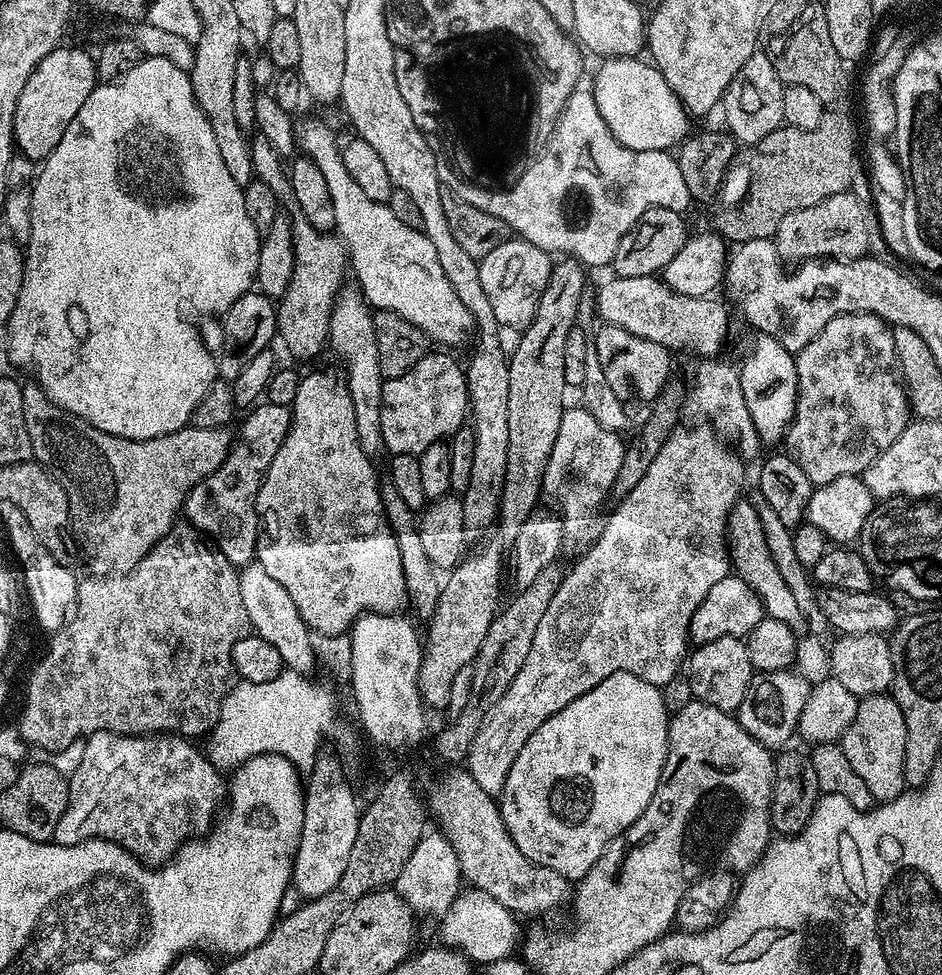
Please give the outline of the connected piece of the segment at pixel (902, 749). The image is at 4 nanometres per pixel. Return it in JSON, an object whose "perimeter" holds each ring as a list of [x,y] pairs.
{"perimeter":[[[891,694],[863,697],[856,705],[856,717],[852,719],[852,725],[845,730],[838,743],[850,766],[854,766],[858,778],[866,782],[866,790],[870,790],[873,801],[887,802],[906,791],[906,718],[902,718],[902,710]]]}

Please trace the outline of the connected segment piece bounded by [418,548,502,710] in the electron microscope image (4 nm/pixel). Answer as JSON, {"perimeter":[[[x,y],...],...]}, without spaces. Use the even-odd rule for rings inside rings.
{"perimeter":[[[486,548],[474,556],[465,555],[464,559],[447,573],[443,585],[438,606],[434,606],[434,614],[426,621],[428,636],[426,632],[422,640],[424,657],[418,674],[421,701],[429,709],[440,710],[447,709],[450,690],[454,686],[458,670],[469,667],[475,660],[482,646],[482,638],[486,638],[486,630],[490,630],[490,622],[494,622],[501,607],[499,550]]]}

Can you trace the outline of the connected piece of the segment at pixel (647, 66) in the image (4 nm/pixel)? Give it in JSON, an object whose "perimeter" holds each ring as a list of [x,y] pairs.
{"perimeter":[[[608,58],[591,85],[598,110],[616,140],[630,150],[667,152],[689,135],[690,113],[656,65],[641,58]]]}

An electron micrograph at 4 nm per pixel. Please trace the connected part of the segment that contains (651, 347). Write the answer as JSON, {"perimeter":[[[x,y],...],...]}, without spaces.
{"perimeter":[[[604,324],[601,329],[594,336],[594,353],[602,364],[602,372],[606,374],[611,389],[623,402],[655,401],[670,383],[668,375],[672,372],[673,353],[658,342],[650,342],[650,338],[638,338],[638,334],[622,330],[622,326]]]}

